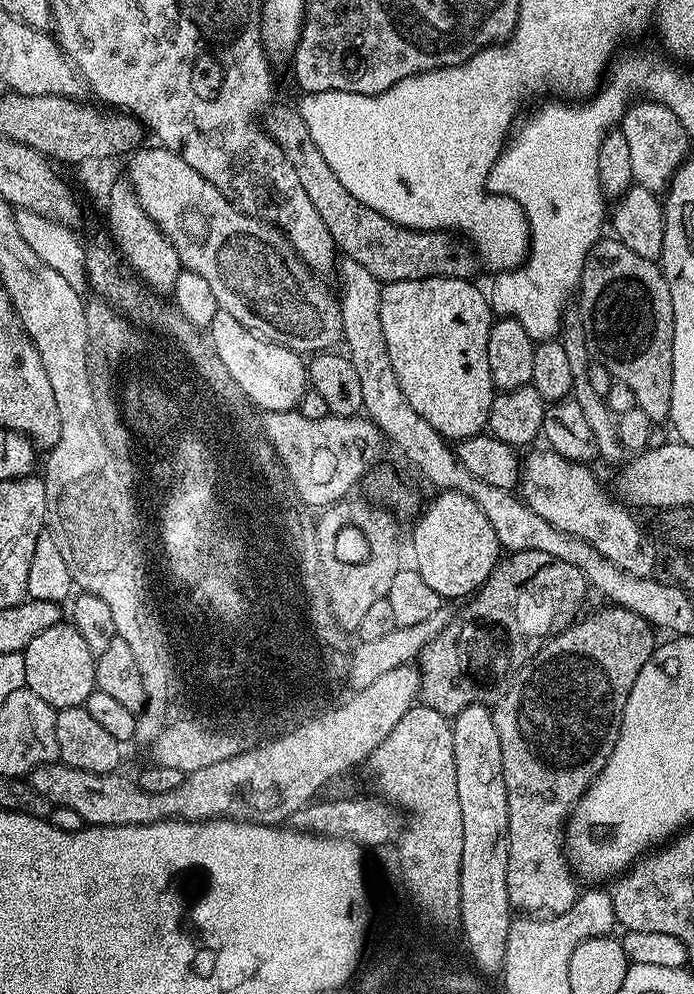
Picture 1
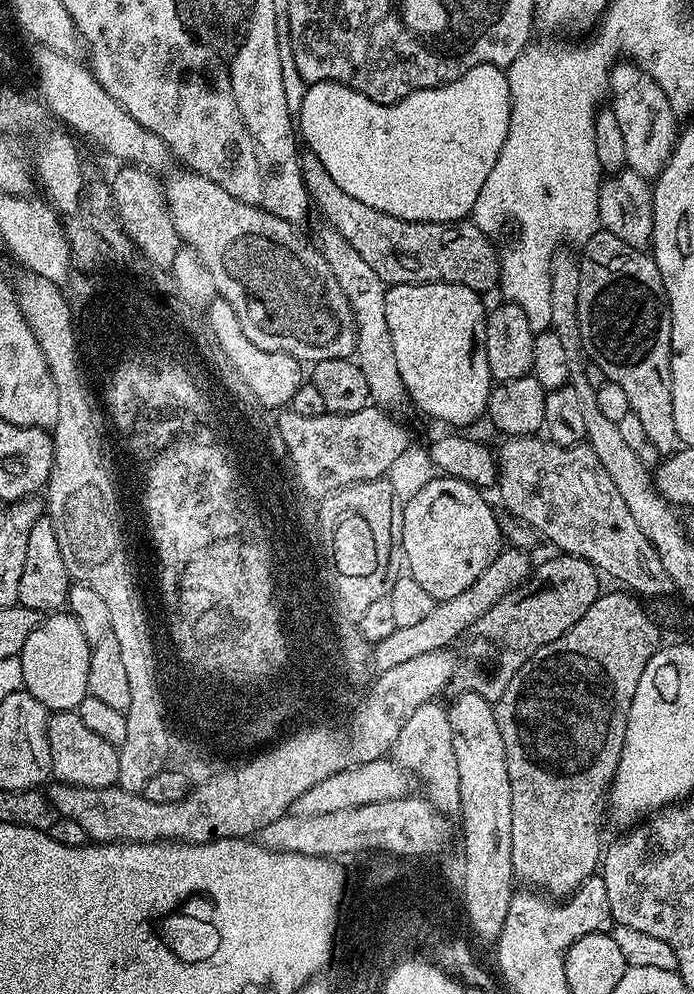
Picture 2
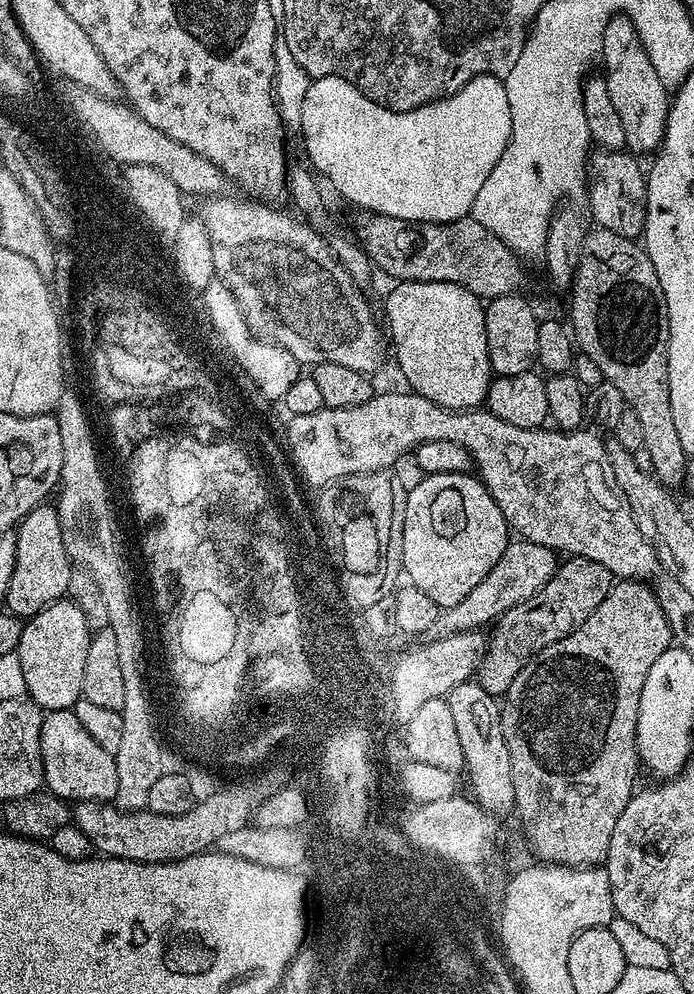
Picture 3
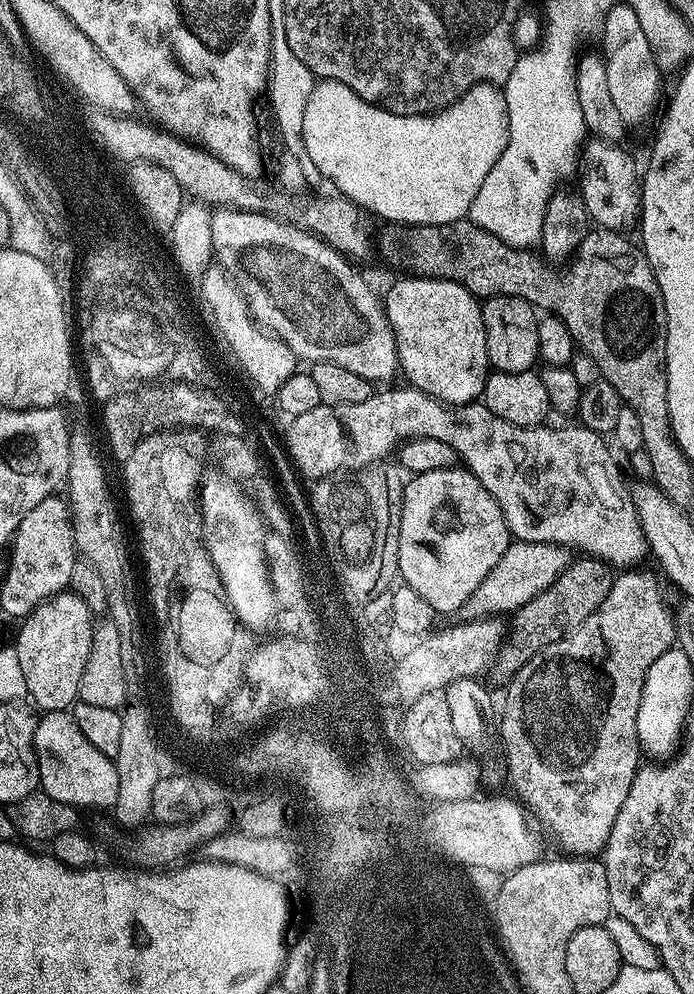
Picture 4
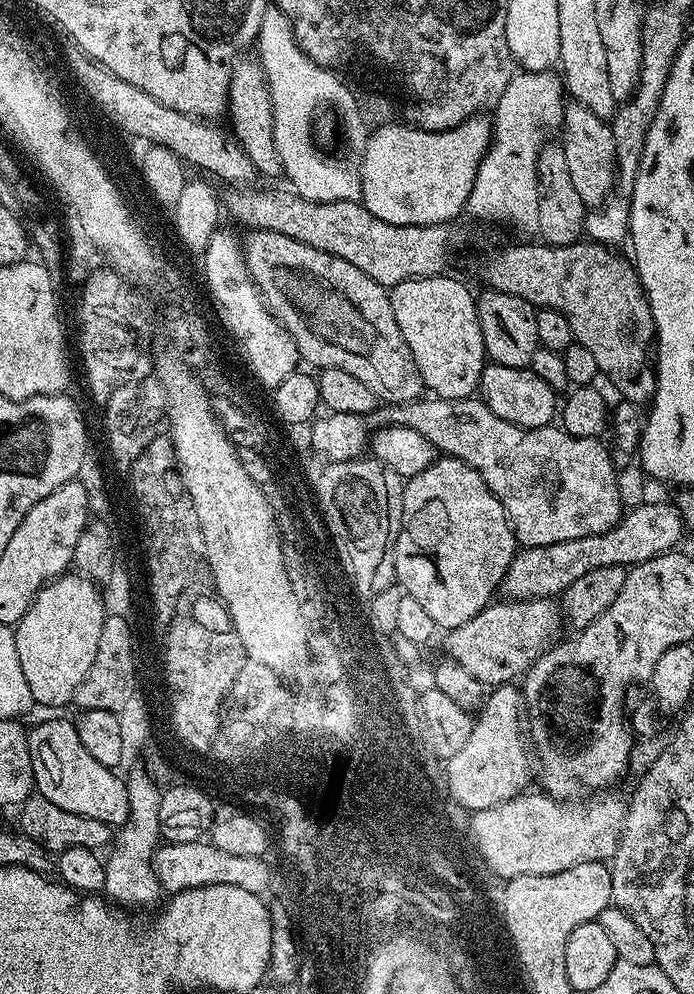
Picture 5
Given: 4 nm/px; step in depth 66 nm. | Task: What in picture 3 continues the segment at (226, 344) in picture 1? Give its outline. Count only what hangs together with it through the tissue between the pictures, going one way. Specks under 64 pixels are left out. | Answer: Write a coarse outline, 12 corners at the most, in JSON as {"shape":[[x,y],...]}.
{"shape":[[212,287],[212,318],[269,396],[286,394],[300,361],[246,326],[229,288]]}

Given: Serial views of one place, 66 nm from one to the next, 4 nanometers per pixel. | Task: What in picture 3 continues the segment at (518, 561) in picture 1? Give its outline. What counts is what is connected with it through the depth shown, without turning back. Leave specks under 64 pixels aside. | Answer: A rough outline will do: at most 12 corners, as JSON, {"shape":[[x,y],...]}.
{"shape":[[574,556],[491,625],[478,683],[503,697],[522,666],[566,638],[612,588]]}

